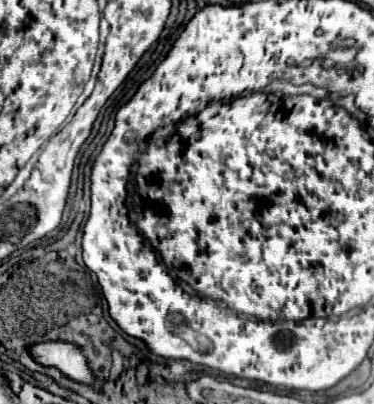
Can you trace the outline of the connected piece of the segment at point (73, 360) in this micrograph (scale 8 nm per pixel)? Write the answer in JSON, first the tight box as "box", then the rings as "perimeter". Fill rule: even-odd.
{"box":[29,342,103,388],"perimeter":[[[41,342],[41,344],[31,346],[29,350],[31,350],[33,358],[43,366],[55,366],[65,376],[69,376],[77,382],[89,384],[93,388],[103,386],[103,382],[91,374],[81,350],[69,342]]]}

